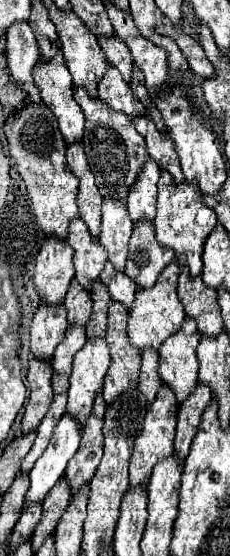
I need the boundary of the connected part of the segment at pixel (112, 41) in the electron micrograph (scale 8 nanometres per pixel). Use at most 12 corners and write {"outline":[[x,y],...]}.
{"outline":[[100,38],[108,64],[116,66],[130,82],[132,54],[126,44]]}

